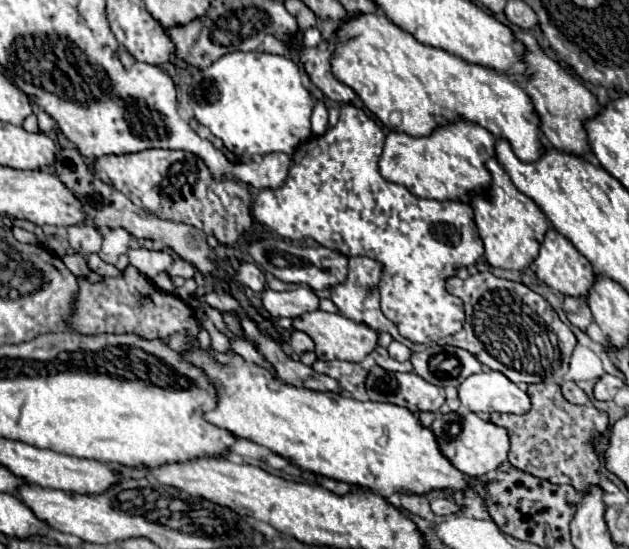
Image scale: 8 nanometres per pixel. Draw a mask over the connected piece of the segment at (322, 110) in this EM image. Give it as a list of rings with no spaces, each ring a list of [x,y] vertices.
[[[317,100],[315,108],[313,108],[313,116],[311,116],[311,126],[313,126],[313,134],[323,134],[327,128],[327,108],[323,100]]]

